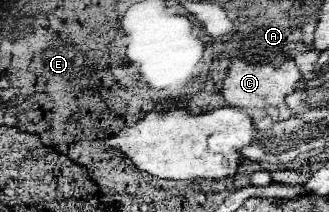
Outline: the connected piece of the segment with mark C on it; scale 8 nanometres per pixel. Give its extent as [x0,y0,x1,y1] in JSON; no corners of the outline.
[221,57,301,107]

